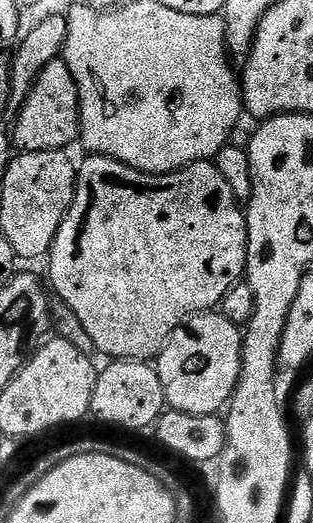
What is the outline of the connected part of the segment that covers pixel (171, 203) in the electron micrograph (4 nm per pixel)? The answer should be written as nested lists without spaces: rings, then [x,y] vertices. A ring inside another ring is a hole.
[[[89,154],[89,155],[86,155],[86,156],[85,156],[85,157],[84,157],[84,158],[85,158],[85,159],[86,159],[86,160],[85,160],[85,161],[83,161],[83,162],[82,162],[82,164],[79,164],[79,167],[78,167],[78,168],[77,168],[77,169],[76,169],[76,172],[75,172],[75,183],[74,183],[74,186],[73,186],[73,201],[72,201],[72,202],[71,202],[71,206],[70,206],[70,207],[69,207],[69,213],[67,213],[67,215],[65,215],[65,217],[64,217],[64,218],[63,218],[63,222],[62,222],[62,223],[61,223],[61,225],[60,225],[60,226],[59,226],[59,234],[58,234],[58,235],[57,235],[57,237],[56,237],[56,238],[55,238],[55,242],[54,242],[54,243],[53,243],[53,249],[52,249],[52,250],[51,250],[51,251],[49,251],[49,254],[48,254],[48,257],[47,257],[47,263],[49,263],[49,280],[50,280],[50,281],[49,281],[49,280],[48,280],[48,283],[49,283],[49,284],[50,284],[50,285],[51,285],[51,288],[52,288],[52,284],[51,284],[51,283],[53,283],[53,288],[54,288],[54,290],[55,290],[55,291],[57,291],[57,294],[55,294],[55,296],[56,296],[56,299],[57,299],[57,300],[62,300],[62,301],[63,301],[63,302],[65,302],[65,303],[66,303],[66,304],[67,304],[67,306],[69,306],[69,307],[70,307],[70,308],[71,308],[71,310],[73,310],[73,311],[74,311],[74,312],[75,312],[75,315],[76,315],[76,317],[77,317],[77,318],[79,318],[79,320],[80,320],[80,321],[81,321],[81,322],[82,322],[82,324],[83,324],[83,328],[84,328],[84,330],[87,330],[87,334],[89,334],[89,335],[90,335],[90,336],[91,336],[91,342],[93,342],[93,343],[94,343],[94,346],[95,346],[95,348],[96,348],[96,351],[97,351],[97,352],[98,352],[98,353],[100,353],[100,355],[101,355],[101,354],[103,354],[103,355],[105,355],[105,356],[109,356],[109,357],[105,357],[105,358],[112,358],[112,359],[113,359],[113,360],[143,360],[143,361],[146,361],[146,362],[149,362],[149,361],[152,361],[152,360],[153,360],[153,359],[154,359],[154,358],[156,358],[156,356],[157,356],[157,355],[159,355],[159,353],[160,353],[160,352],[161,352],[161,347],[162,347],[162,346],[163,346],[163,345],[165,345],[165,343],[166,343],[166,342],[167,342],[167,338],[168,338],[168,337],[169,337],[169,335],[171,335],[171,334],[172,334],[172,333],[173,333],[173,332],[174,332],[174,331],[175,331],[175,330],[176,330],[176,329],[177,329],[177,328],[178,328],[178,326],[179,326],[179,325],[181,325],[181,323],[182,323],[182,322],[184,322],[184,321],[185,321],[185,320],[190,320],[190,318],[192,318],[192,316],[198,316],[198,315],[199,315],[199,313],[201,313],[201,312],[212,312],[212,311],[214,311],[214,309],[216,309],[216,308],[217,308],[217,307],[218,307],[218,305],[220,305],[220,303],[221,303],[221,299],[222,299],[222,298],[223,298],[223,294],[227,294],[227,290],[228,290],[228,289],[229,289],[229,288],[230,288],[230,287],[231,287],[231,285],[233,285],[233,284],[235,284],[235,283],[238,283],[238,281],[240,281],[240,280],[241,280],[241,279],[242,279],[242,277],[244,277],[244,275],[245,275],[245,263],[246,263],[246,262],[247,262],[247,254],[248,254],[248,253],[249,253],[249,231],[248,231],[248,230],[247,230],[247,222],[246,222],[246,221],[245,221],[245,212],[244,212],[244,211],[243,211],[243,208],[242,208],[242,205],[241,205],[241,204],[240,204],[240,203],[239,203],[239,202],[238,202],[238,200],[237,200],[237,199],[236,199],[236,198],[235,198],[235,194],[234,194],[234,193],[233,193],[233,191],[232,191],[232,190],[231,190],[231,186],[230,186],[230,185],[229,185],[229,183],[228,183],[228,182],[227,182],[227,178],[223,178],[223,174],[219,174],[219,170],[218,170],[218,169],[217,169],[217,166],[216,166],[216,163],[213,163],[213,162],[210,162],[210,161],[208,161],[208,160],[204,160],[204,161],[203,161],[203,162],[195,162],[195,163],[194,163],[194,164],[192,164],[192,165],[191,165],[191,166],[187,166],[187,167],[186,167],[186,168],[180,168],[180,170],[178,170],[178,171],[177,171],[177,172],[162,172],[162,173],[160,173],[160,174],[154,174],[154,173],[151,173],[151,172],[140,172],[140,171],[139,171],[139,170],[135,170],[135,169],[134,169],[134,168],[132,168],[132,167],[131,167],[131,166],[127,166],[127,165],[126,165],[126,164],[124,164],[124,163],[123,163],[123,162],[119,162],[119,161],[118,161],[118,160],[112,160],[112,159],[111,159],[111,158],[107,158],[107,157],[106,157],[106,156],[95,156],[95,155],[92,155],[92,154]]]

